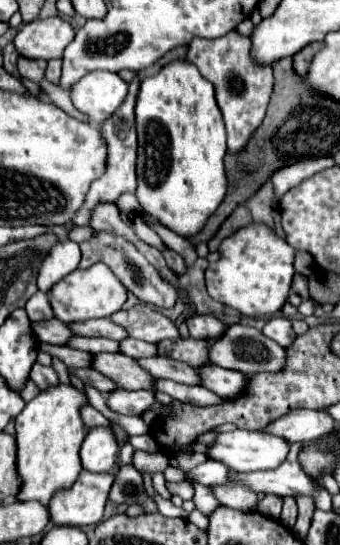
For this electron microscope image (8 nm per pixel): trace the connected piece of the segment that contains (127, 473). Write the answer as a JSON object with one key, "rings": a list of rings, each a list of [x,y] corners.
{"rings":[[[122,465],[120,473],[114,479],[114,485],[110,489],[110,501],[114,503],[140,503],[144,505],[146,513],[154,513],[156,511],[156,503],[144,493],[144,485],[142,485],[142,475],[134,465]]]}

